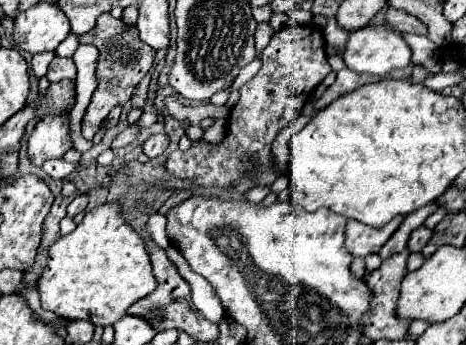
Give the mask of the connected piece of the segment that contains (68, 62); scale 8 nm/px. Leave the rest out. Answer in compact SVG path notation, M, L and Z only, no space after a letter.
M55 56L53 62L49 64L49 72L47 78L51 82L59 82L59 80L71 80L75 84L75 76L77 76L77 66L71 58L61 58Z

